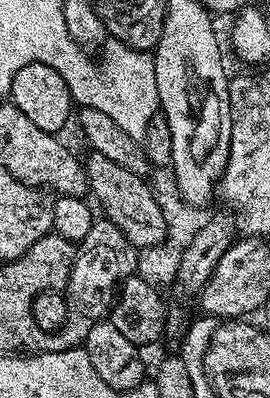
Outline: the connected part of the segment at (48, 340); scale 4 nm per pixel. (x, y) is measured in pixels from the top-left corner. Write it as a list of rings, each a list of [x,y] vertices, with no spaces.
[[[107,218],[93,221],[84,246],[76,255],[71,280],[66,288],[66,322],[56,330],[44,330],[44,338],[40,338],[44,346],[27,346],[25,353],[49,354],[79,349],[87,341],[94,324],[103,321],[111,313],[120,282],[137,271],[137,247],[130,244],[122,230]]]

